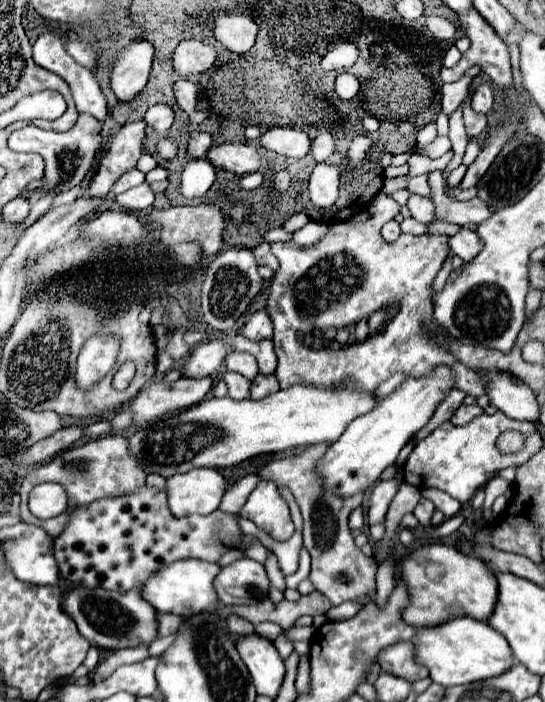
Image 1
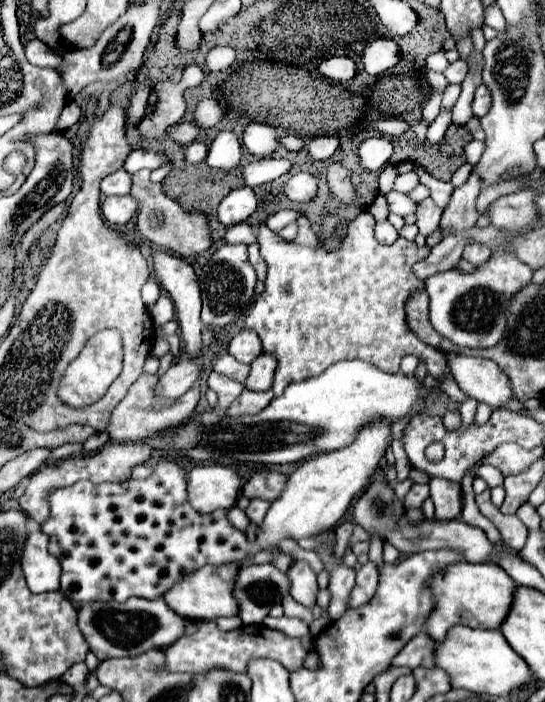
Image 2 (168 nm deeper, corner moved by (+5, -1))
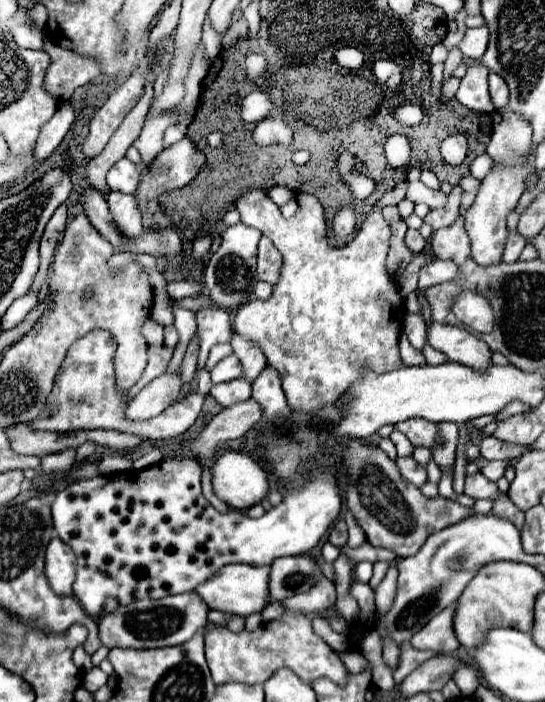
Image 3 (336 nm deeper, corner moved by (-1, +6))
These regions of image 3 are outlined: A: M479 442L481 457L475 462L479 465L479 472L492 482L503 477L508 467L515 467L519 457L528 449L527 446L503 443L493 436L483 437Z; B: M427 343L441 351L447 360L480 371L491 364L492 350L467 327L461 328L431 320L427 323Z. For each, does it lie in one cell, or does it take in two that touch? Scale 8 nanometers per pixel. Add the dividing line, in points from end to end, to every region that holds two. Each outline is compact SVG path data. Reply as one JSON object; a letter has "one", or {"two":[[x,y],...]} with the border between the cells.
{"A":{"two":[[480,457],[485,459],[518,458]]},"B":"one"}

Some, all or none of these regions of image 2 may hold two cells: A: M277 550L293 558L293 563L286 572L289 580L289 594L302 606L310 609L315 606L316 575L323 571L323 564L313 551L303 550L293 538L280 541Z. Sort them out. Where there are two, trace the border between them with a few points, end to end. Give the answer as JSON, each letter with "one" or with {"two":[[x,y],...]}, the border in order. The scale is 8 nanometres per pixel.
{"A":{"two":[[293,561],[303,559],[316,574]]}}

